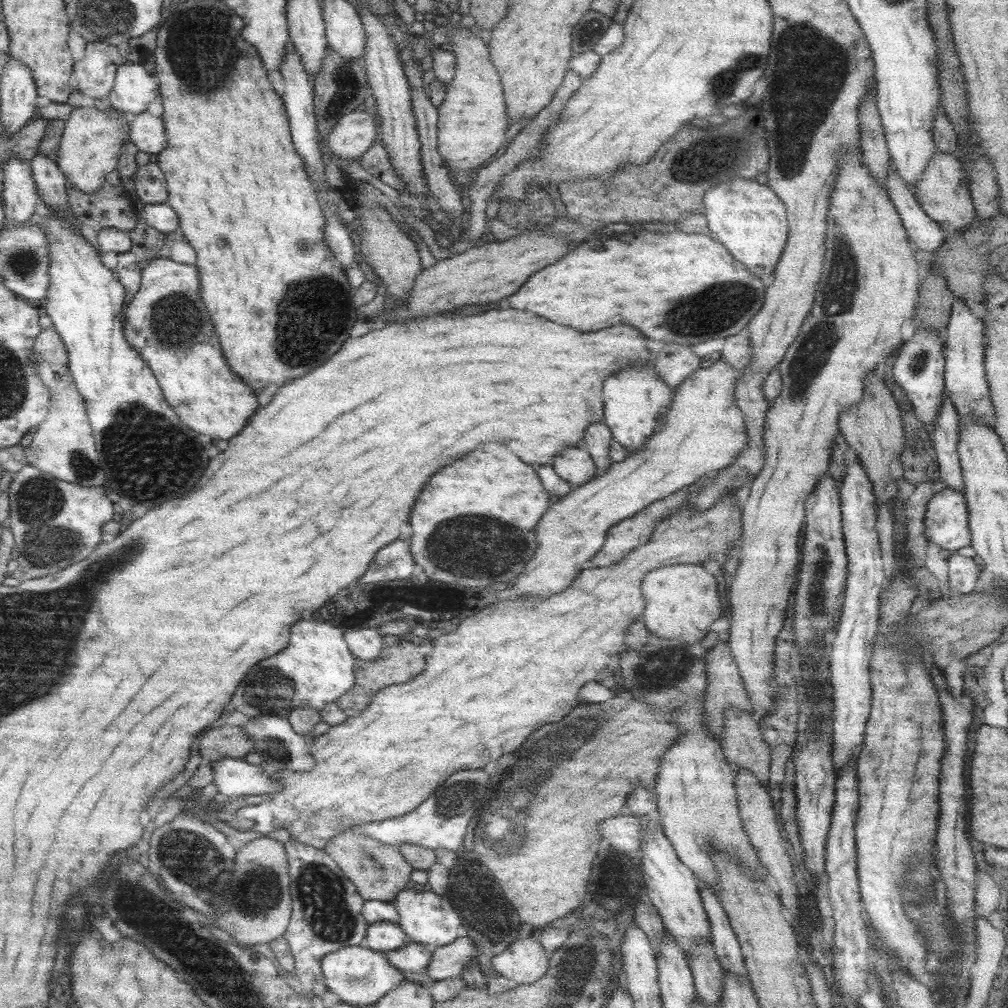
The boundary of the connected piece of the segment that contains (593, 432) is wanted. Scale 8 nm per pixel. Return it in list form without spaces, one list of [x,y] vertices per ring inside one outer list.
[[[591,424],[583,432],[583,440],[577,444],[577,450],[583,450],[595,464],[595,476],[605,474],[607,468],[611,466],[611,460],[609,460],[611,440],[613,440],[611,432],[605,424]]]

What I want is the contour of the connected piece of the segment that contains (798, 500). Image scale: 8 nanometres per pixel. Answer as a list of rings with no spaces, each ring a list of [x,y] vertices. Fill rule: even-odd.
[[[859,146],[839,158],[837,180],[829,196],[827,234],[825,234],[825,260],[819,286],[815,290],[815,302],[803,320],[797,338],[787,348],[783,360],[775,366],[781,374],[781,392],[769,404],[763,428],[763,468],[751,484],[745,506],[741,508],[741,538],[739,566],[735,578],[729,584],[729,652],[739,668],[739,676],[747,690],[755,716],[773,712],[775,708],[775,684],[771,684],[771,654],[775,636],[783,630],[785,606],[791,598],[791,584],[797,580],[797,540],[805,522],[805,500],[815,490],[821,476],[827,476],[831,446],[839,436],[839,416],[863,398],[865,380],[883,358],[889,358],[903,344],[899,328],[905,320],[915,316],[915,302],[921,292],[921,278],[917,272],[915,246],[907,240],[905,228],[887,196],[873,182],[871,174],[863,166]]]

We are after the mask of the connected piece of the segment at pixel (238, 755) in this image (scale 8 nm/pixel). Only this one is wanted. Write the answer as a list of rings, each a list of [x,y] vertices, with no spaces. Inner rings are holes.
[[[225,724],[219,728],[207,730],[199,738],[199,754],[207,758],[211,764],[223,758],[245,760],[249,752],[253,752],[253,742],[245,736],[243,726]]]

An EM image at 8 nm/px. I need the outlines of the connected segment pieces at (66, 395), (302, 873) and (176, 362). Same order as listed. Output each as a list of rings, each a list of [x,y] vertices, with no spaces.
[[[53,328],[41,330],[31,346],[31,364],[35,374],[49,388],[49,410],[45,420],[33,428],[31,444],[25,448],[27,466],[49,474],[59,482],[69,482],[85,488],[103,488],[103,472],[99,468],[99,456],[95,452],[95,440],[83,408],[83,398],[77,394],[75,384],[67,370],[67,350]]]
[[[287,842],[283,846],[287,852],[291,882],[291,920],[283,932],[283,940],[293,958],[293,978],[311,990],[313,984],[321,982],[323,956],[347,946],[363,946],[363,938],[369,928],[361,914],[365,898],[359,896],[351,880],[343,876],[337,864],[323,850],[299,842]]]
[[[153,258],[141,270],[141,284],[133,300],[123,308],[125,340],[137,350],[153,372],[165,402],[175,410],[181,424],[197,434],[229,440],[239,434],[257,410],[257,394],[233,376],[221,354],[197,296],[197,270],[169,258]]]

